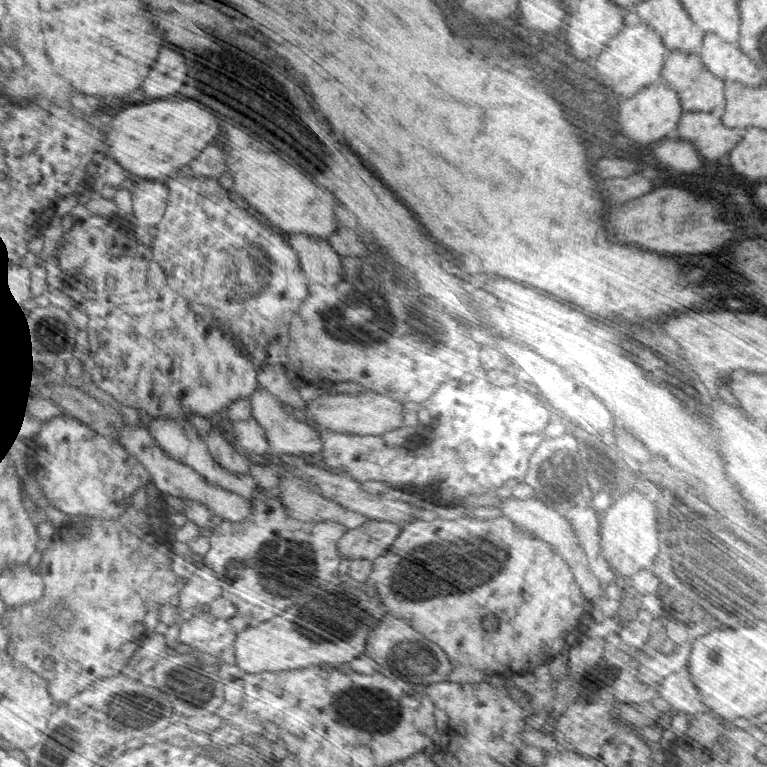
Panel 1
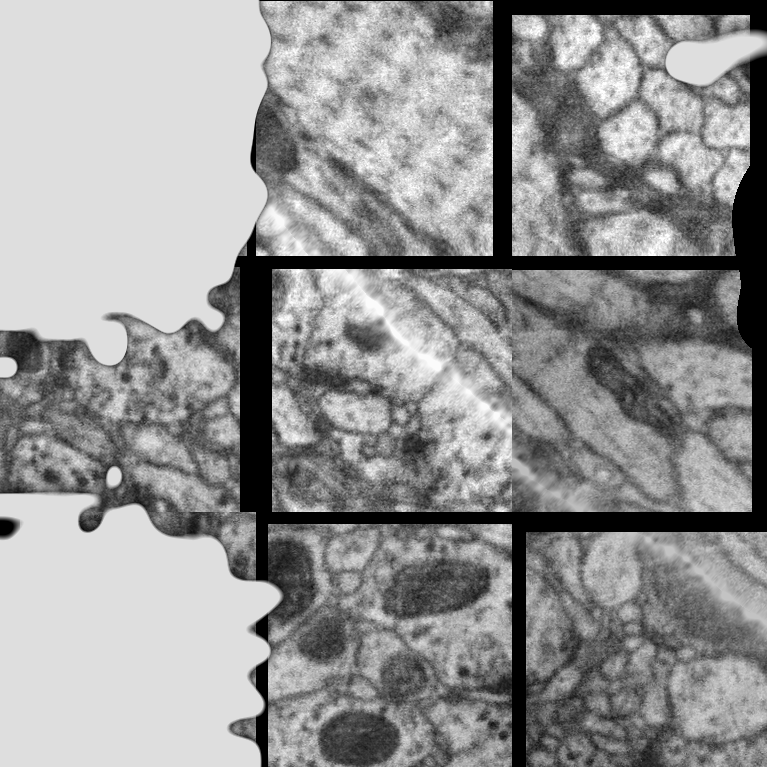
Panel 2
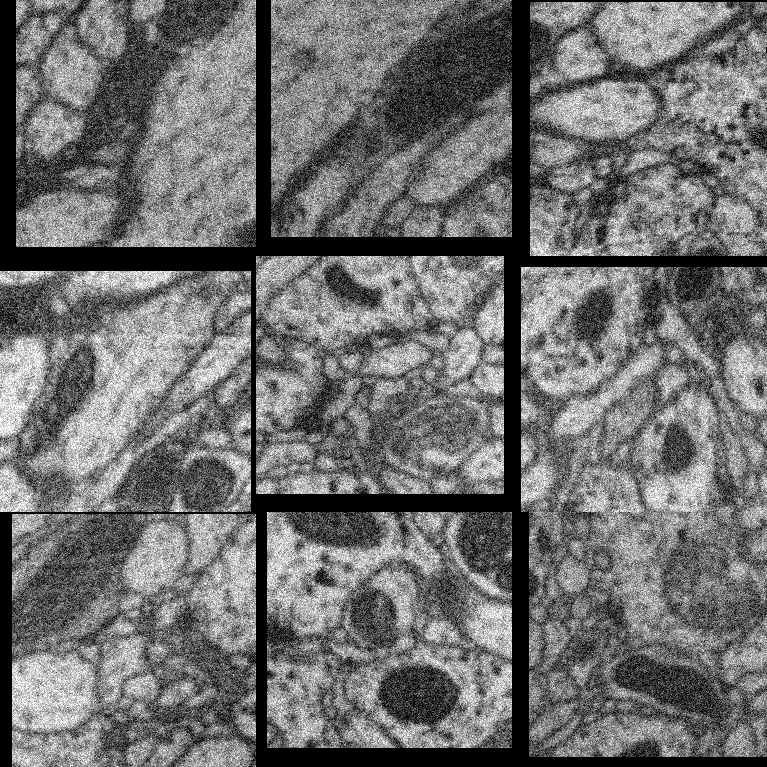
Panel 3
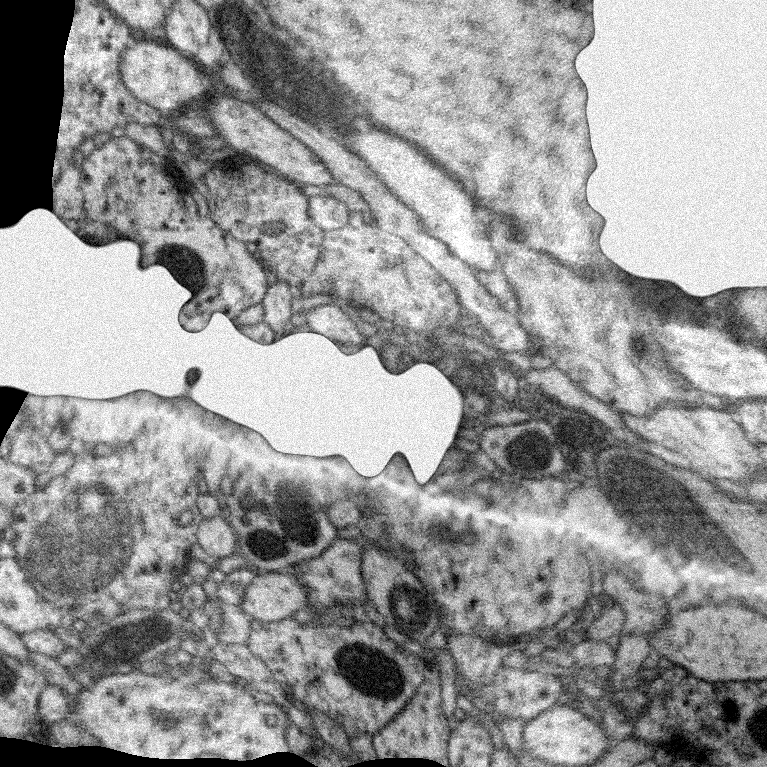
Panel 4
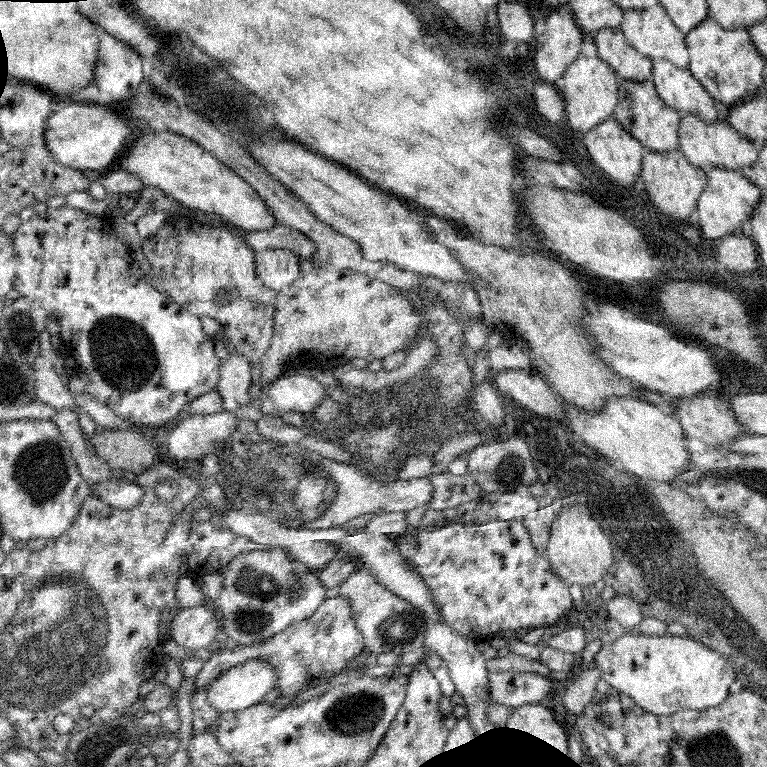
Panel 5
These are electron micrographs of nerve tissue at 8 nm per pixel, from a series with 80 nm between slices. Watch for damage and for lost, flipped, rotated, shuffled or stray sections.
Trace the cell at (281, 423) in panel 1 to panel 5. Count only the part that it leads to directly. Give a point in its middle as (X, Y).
(237, 377)

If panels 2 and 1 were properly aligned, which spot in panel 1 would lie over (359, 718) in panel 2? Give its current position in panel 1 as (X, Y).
(361, 689)

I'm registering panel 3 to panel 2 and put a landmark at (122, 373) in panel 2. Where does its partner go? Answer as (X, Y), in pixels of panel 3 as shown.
(594, 326)

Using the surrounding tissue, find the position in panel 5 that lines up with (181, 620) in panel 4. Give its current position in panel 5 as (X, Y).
(152, 720)

